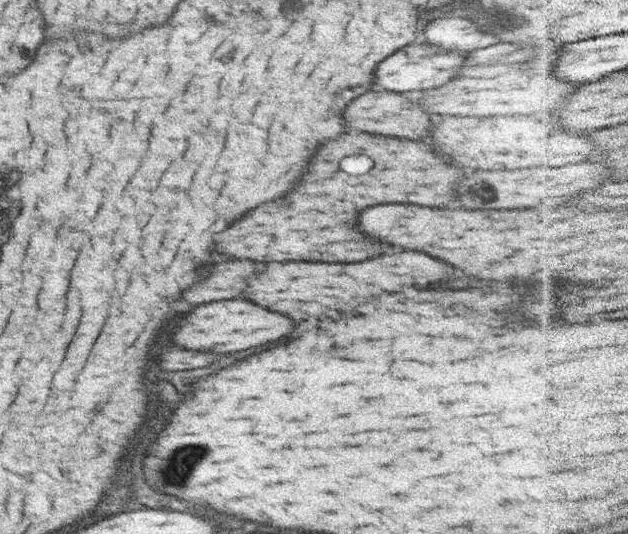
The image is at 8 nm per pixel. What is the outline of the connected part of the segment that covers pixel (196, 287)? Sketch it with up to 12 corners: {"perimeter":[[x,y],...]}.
{"perimeter":[[252,262],[218,264],[212,276],[192,284],[190,304],[234,298],[256,274]]}

